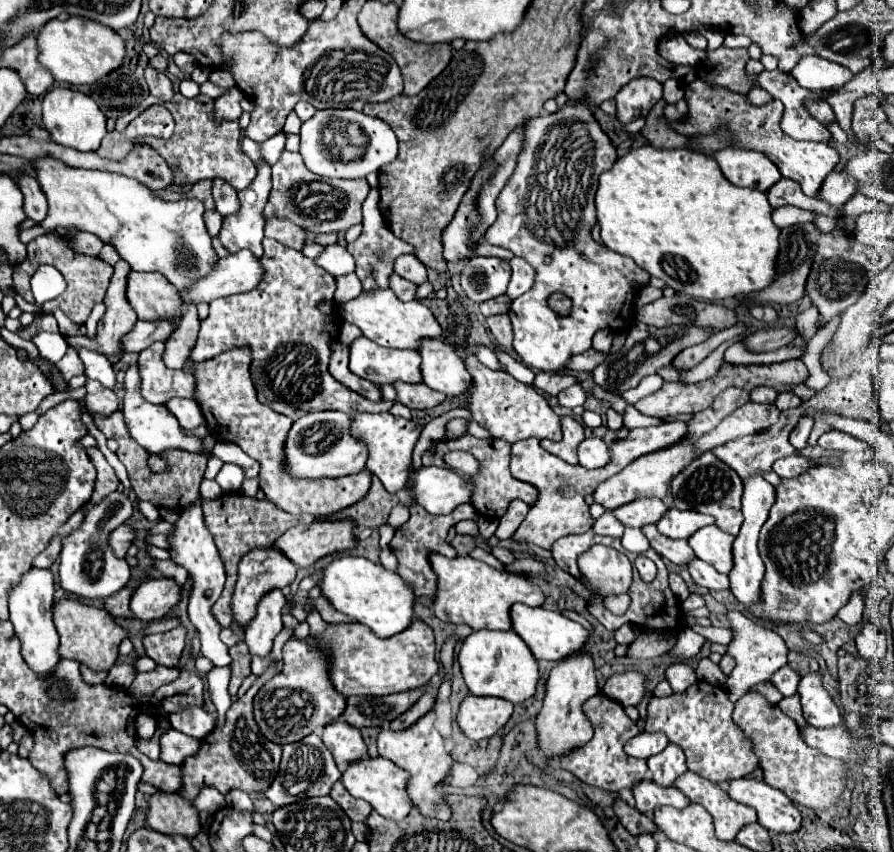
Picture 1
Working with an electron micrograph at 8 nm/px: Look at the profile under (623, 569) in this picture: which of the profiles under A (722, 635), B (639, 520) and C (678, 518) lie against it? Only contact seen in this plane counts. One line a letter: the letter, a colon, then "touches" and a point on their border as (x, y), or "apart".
A: apart
B: apart
C: apart

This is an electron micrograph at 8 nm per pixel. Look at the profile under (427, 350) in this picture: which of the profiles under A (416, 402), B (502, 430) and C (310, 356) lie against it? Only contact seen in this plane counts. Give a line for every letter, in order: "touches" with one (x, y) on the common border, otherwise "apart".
A: touches (434, 389)
B: touches (470, 376)
C: apart

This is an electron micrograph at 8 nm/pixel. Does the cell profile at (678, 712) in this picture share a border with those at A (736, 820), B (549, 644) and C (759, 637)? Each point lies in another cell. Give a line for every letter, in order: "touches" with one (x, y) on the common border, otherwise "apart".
A: touches (702, 777)
B: apart
C: touches (727, 694)

